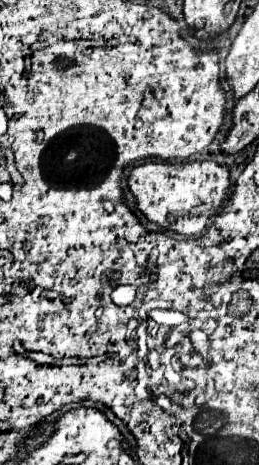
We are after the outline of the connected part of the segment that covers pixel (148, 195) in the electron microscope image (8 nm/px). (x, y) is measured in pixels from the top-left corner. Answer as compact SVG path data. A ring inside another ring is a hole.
M214 161L194 163L144 163L130 171L128 187L144 217L162 229L182 235L198 235L206 229L224 201L230 185L230 171Z

